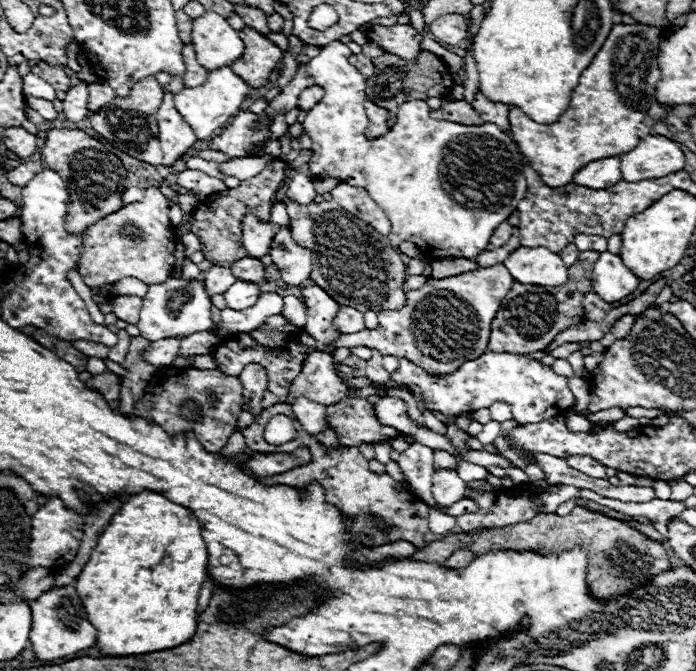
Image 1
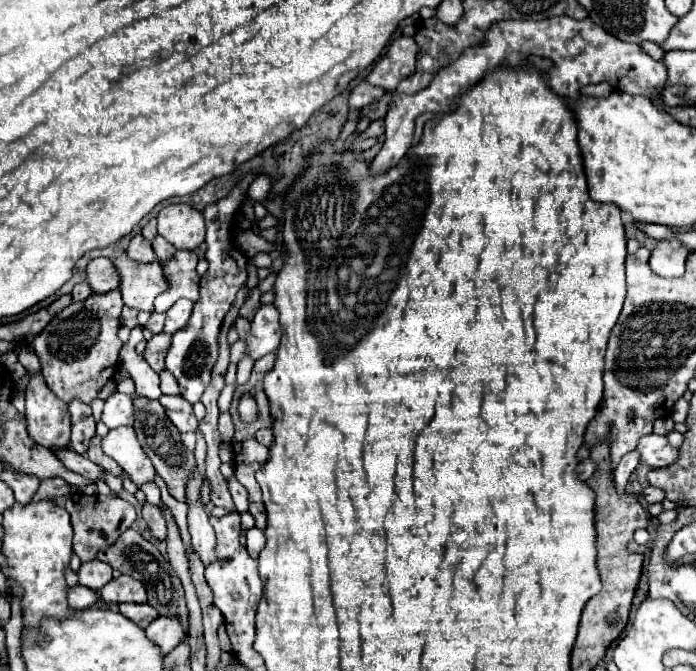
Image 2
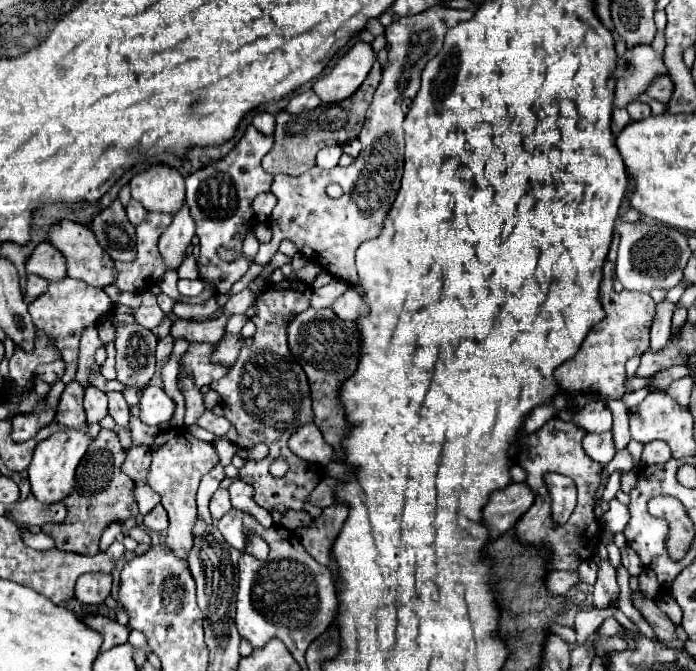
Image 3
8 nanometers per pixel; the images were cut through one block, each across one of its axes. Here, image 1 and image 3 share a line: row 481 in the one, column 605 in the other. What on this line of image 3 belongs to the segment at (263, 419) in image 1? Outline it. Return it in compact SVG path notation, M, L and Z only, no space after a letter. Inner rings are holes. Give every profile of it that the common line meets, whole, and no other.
M638 292L636 302L602 302L602 308L606 312L606 318L600 320L598 324L594 324L594 328L584 338L580 350L576 352L576 356L566 360L564 364L560 364L554 372L554 380L560 384L560 388L564 392L570 392L574 396L574 400L578 400L578 404L582 404L582 406L590 400L604 400L606 396L620 398L626 392L624 390L624 382L626 382L624 364L626 364L626 360L636 354L644 354L644 350L648 350L648 334L650 334L648 324L652 322L652 316L654 316L654 300L650 298L650 294Z

